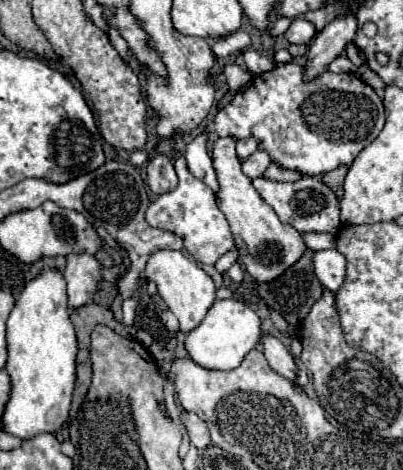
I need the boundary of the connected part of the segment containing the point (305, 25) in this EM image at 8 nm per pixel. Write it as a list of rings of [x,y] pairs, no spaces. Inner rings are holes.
[[[295,18],[285,32],[285,38],[291,44],[309,44],[309,40],[313,36],[315,36],[315,26],[311,22],[307,22],[305,18]]]

